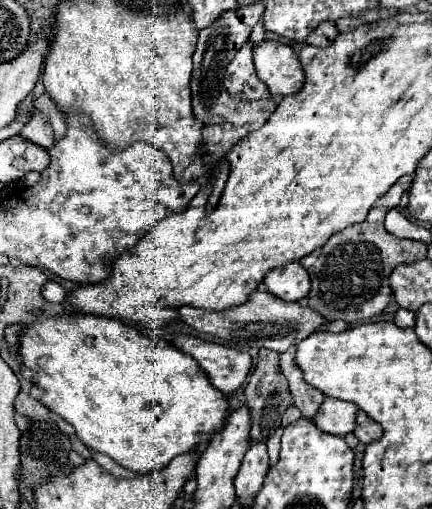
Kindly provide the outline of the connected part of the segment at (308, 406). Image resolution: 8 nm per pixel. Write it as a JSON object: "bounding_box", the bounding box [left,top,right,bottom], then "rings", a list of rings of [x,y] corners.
{"bounding_box":[279,346,325,420],"rings":[[[291,346],[287,352],[281,354],[279,366],[281,366],[283,374],[285,374],[287,380],[289,380],[289,390],[291,390],[291,394],[293,394],[293,404],[303,412],[305,418],[311,420],[311,418],[315,416],[319,404],[323,402],[325,394],[303,380],[303,372],[301,372],[299,366],[295,364],[295,348],[293,348],[293,346]]]}

